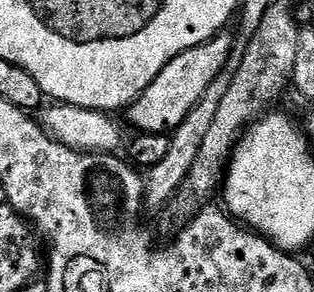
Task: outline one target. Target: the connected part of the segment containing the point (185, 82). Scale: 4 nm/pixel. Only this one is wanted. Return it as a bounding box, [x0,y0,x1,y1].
[125,31,233,133]

